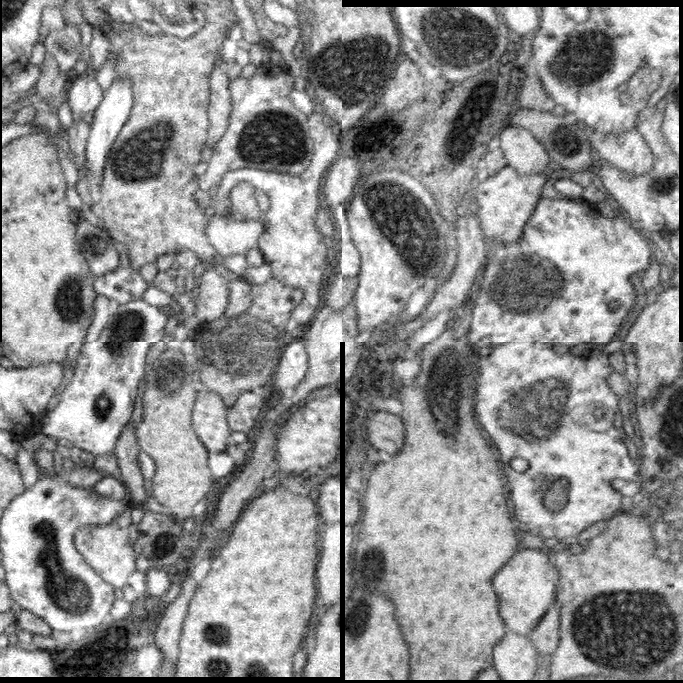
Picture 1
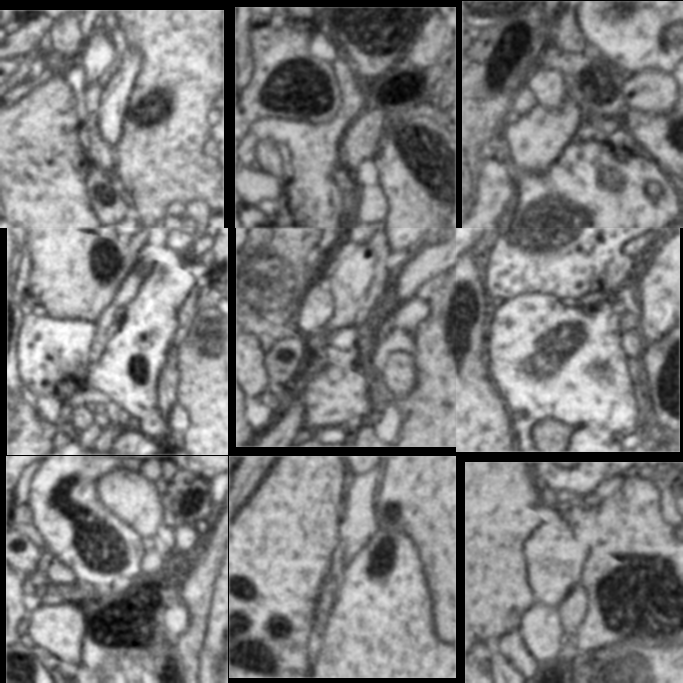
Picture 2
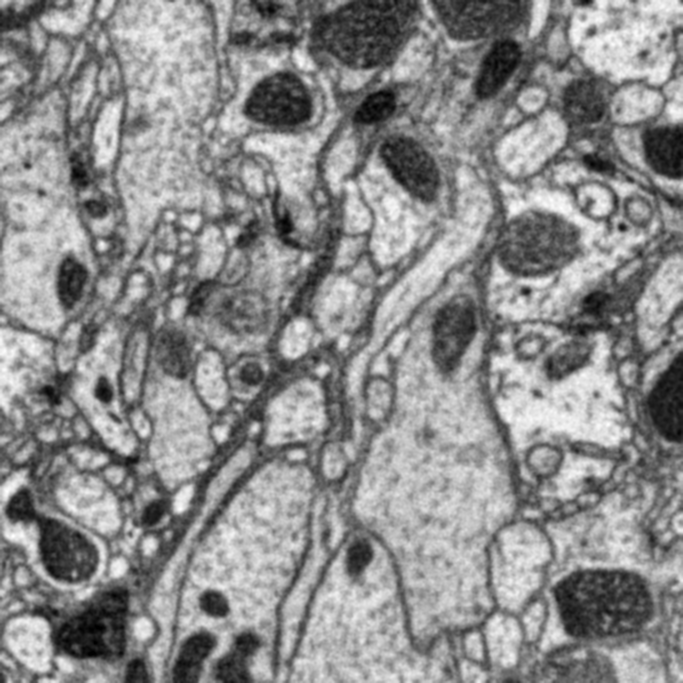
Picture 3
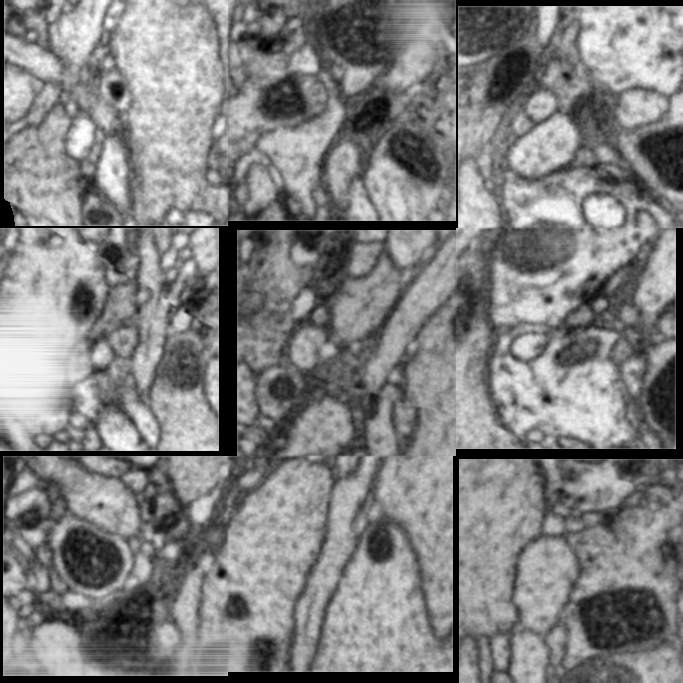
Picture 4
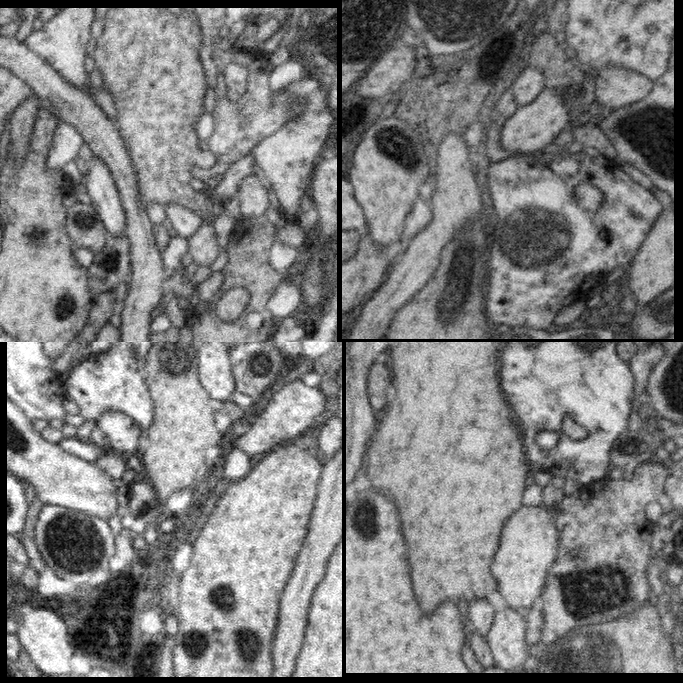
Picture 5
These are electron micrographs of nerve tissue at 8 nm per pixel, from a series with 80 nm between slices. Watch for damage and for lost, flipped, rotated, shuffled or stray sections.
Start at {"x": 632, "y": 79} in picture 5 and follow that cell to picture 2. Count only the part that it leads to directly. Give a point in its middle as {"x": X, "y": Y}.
{"x": 656, "y": 91}

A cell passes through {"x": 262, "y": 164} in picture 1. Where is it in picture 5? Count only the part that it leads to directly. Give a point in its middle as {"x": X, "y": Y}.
{"x": 260, "y": 113}

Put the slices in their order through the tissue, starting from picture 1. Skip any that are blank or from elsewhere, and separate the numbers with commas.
1, 2, 3, 4, 5

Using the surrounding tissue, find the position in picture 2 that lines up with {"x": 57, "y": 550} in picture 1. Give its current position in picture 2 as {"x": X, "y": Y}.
{"x": 90, "y": 503}

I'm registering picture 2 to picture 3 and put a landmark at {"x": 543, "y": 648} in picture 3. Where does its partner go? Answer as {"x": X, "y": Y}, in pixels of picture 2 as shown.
{"x": 581, "y": 643}

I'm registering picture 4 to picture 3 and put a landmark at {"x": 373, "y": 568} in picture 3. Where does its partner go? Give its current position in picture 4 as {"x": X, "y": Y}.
{"x": 392, "y": 570}

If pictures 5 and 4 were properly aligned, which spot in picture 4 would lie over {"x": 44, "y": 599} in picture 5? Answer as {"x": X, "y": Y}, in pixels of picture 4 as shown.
{"x": 61, "y": 613}

